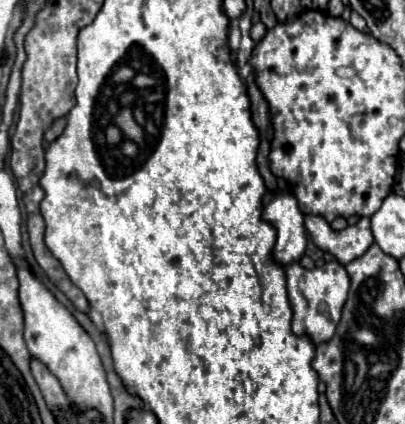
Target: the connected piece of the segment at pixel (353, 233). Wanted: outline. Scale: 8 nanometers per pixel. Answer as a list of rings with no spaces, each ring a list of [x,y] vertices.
[[[304,215],[304,225],[314,245],[332,253],[344,265],[364,255],[374,241],[368,217],[360,217],[356,225],[348,225],[342,231],[334,231],[322,215]]]

